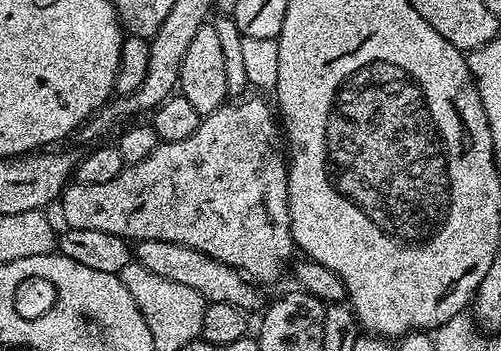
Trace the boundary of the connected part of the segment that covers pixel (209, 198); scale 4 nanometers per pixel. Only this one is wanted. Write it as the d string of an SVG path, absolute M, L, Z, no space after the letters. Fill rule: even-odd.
M247 98L224 103L200 122L193 137L160 143L145 161L124 166L113 181L105 181L102 185L72 182L57 203L63 210L64 224L73 229L101 229L101 233L113 233L128 241L152 239L189 245L189 249L197 249L237 268L256 284L273 282L282 273L291 251L296 250L289 221L289 155L272 104L263 99Z

